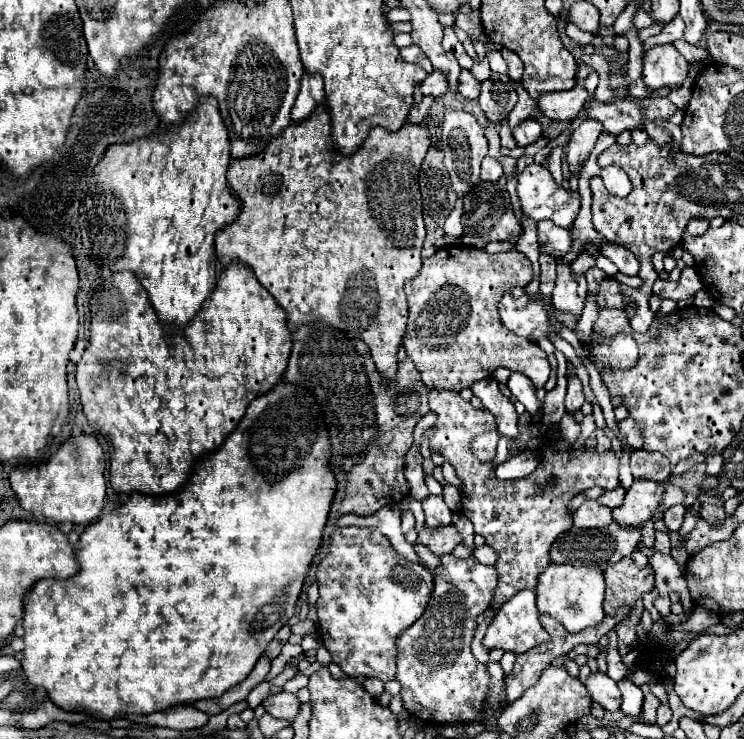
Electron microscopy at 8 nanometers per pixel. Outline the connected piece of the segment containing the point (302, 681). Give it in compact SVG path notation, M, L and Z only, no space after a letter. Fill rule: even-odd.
M298 673L295 677L289 680L284 686L283 690L293 694L297 694L300 688L306 687L308 685L309 678L301 673Z

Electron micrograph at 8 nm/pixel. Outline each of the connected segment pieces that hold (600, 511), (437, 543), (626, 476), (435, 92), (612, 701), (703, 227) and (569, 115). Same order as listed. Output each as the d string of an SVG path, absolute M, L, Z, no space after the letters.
M586 498L586 502L574 512L574 526L578 528L604 528L612 522L612 510L604 508L596 500Z
M450 524L446 528L434 528L434 530L424 528L424 530L420 530L416 542L426 544L436 556L440 556L442 552L452 552L462 542L462 536L456 530L456 526Z
M624 451L622 454L622 466L620 466L620 482L628 490L632 486L632 472L630 472L630 453Z
M434 70L434 72L428 74L426 80L422 82L420 92L422 92L424 96L432 96L432 98L442 96L444 92L448 92L448 80L446 80L446 76L444 76L440 70Z
M600 672L590 674L586 680L586 688L588 688L590 698L594 702L598 702L604 710L614 712L620 708L622 694L620 694L616 682L608 674L600 674Z
M690 220L688 222L688 226L686 226L686 232L690 232L692 236L700 236L700 234L704 234L706 230L708 230L708 224L710 224L710 220Z
M574 86L568 92L548 92L548 94L540 96L538 108L542 110L542 114L546 114L552 120L568 122L578 116L586 98L588 98L586 88Z

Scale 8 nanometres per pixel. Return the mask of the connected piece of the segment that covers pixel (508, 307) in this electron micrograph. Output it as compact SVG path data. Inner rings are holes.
M514 288L506 292L498 310L500 310L500 318L504 326L530 342L536 342L542 336L556 334L554 328L548 324L542 296L530 302L524 288Z

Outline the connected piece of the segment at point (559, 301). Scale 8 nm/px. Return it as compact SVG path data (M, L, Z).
M560 258L558 264L558 276L556 276L556 288L552 294L552 304L560 312L568 312L574 316L582 314L584 298L586 298L586 280L584 276L572 278L570 266L566 266Z

